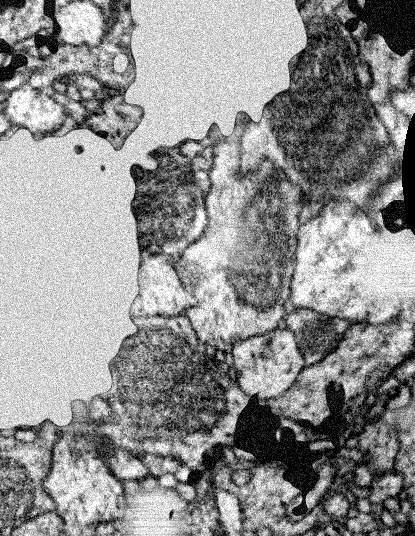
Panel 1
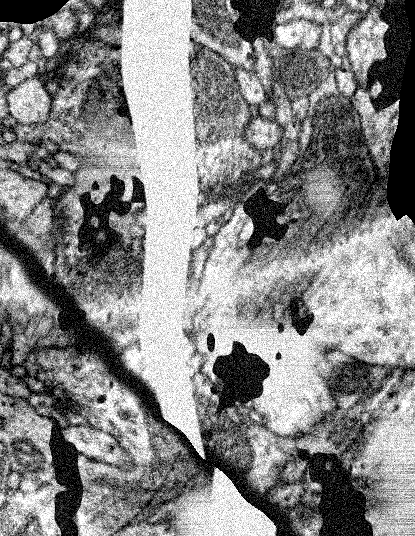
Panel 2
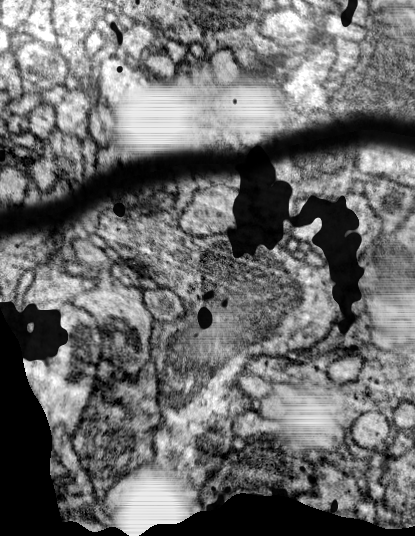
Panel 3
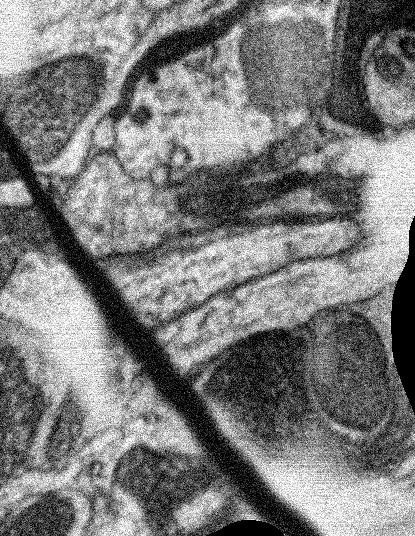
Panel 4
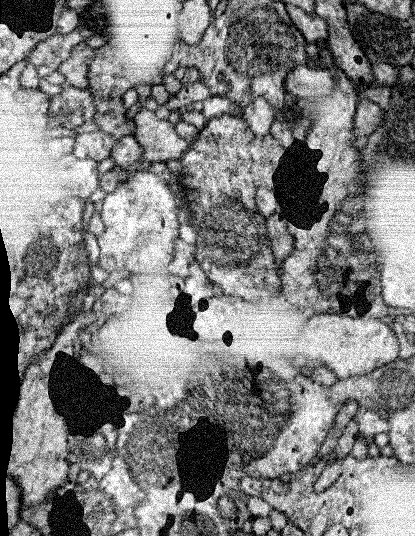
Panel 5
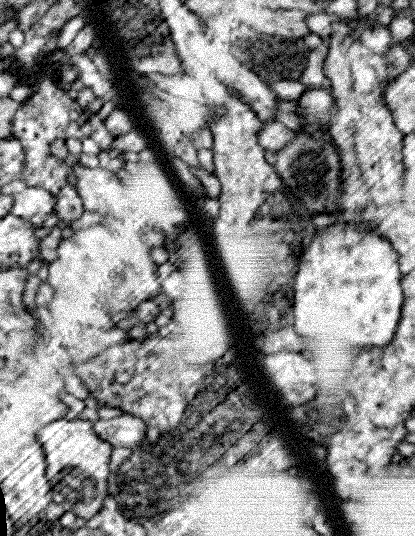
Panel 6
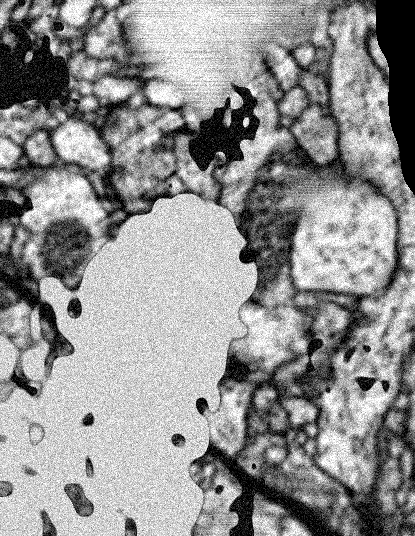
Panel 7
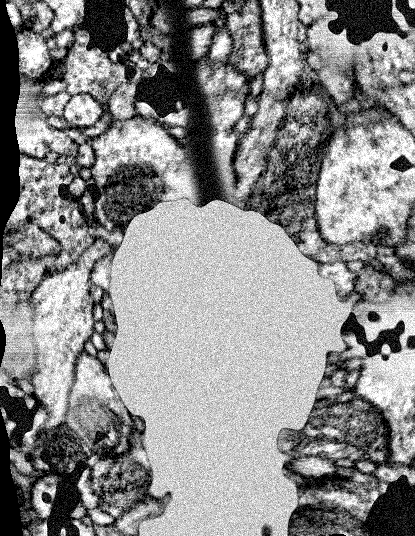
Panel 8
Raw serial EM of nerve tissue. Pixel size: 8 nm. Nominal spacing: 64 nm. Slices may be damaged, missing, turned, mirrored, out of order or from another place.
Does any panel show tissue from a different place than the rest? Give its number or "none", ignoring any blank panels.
4

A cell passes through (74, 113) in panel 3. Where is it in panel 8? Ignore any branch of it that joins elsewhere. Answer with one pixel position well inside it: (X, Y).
(81, 111)

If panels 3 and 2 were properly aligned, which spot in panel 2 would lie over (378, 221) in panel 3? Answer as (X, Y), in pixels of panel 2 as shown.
(333, 394)

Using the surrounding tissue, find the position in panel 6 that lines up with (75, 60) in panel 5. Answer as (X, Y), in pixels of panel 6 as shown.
(0, 116)

